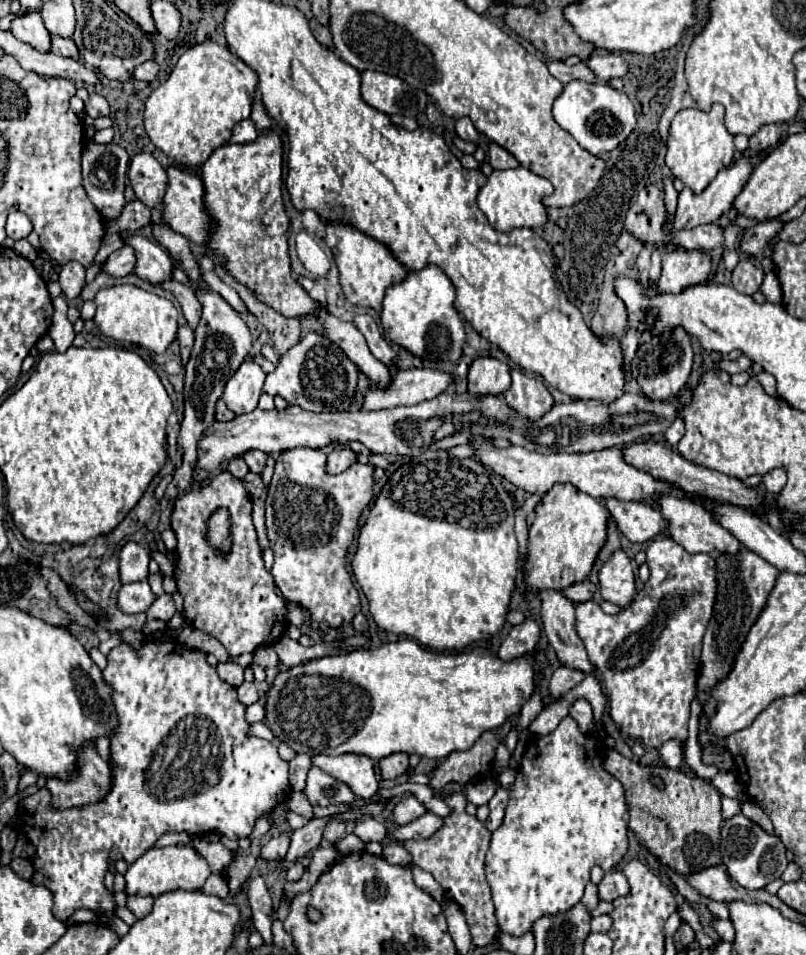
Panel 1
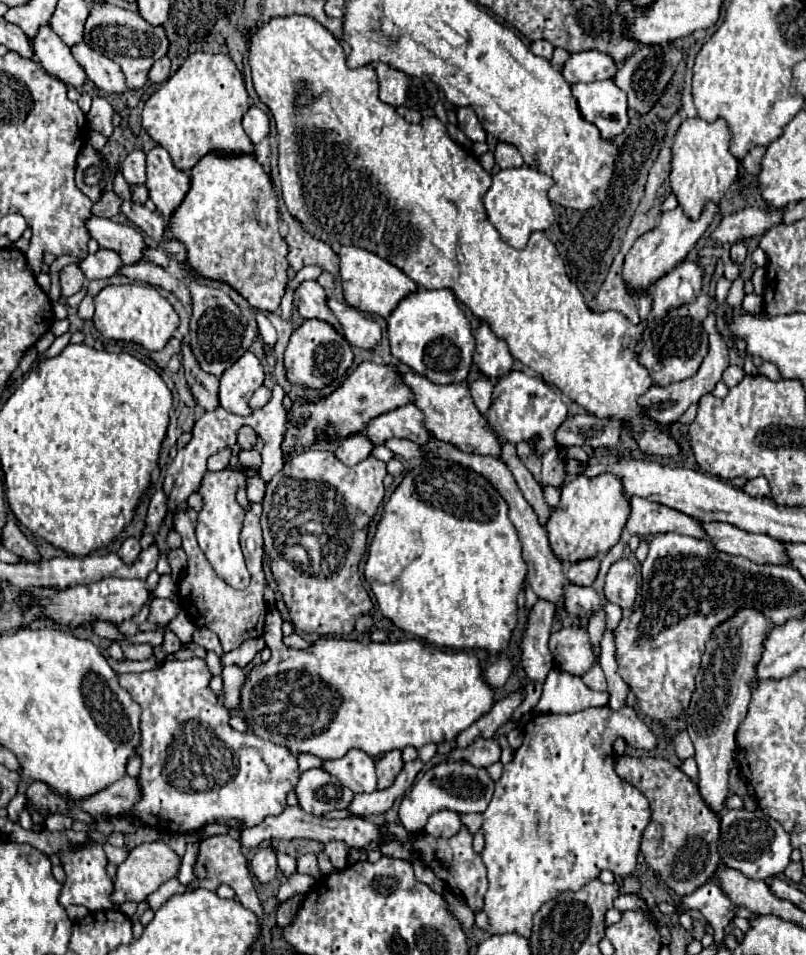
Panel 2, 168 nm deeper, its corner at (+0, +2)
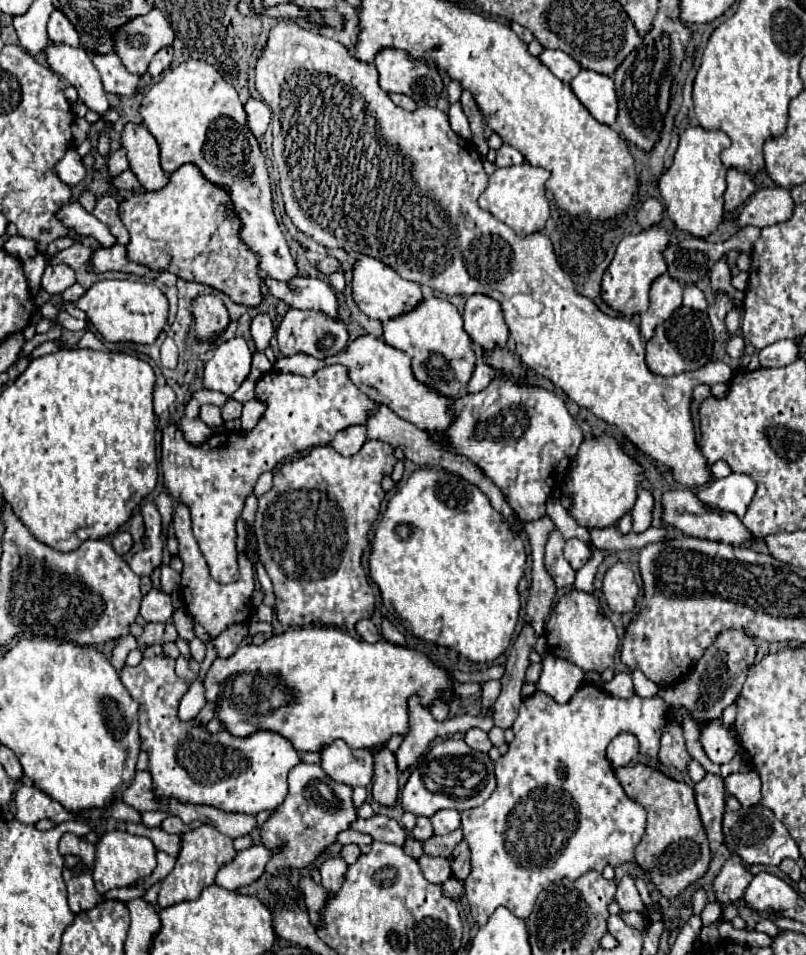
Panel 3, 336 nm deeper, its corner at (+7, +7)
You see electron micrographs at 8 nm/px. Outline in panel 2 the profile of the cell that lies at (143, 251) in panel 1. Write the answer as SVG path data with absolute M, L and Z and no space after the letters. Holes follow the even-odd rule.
M91 216L87 222L89 234L99 242L101 248L109 248L119 252L125 266L137 264L143 258L143 252L147 248L143 234L127 224L117 224L107 218L95 218Z

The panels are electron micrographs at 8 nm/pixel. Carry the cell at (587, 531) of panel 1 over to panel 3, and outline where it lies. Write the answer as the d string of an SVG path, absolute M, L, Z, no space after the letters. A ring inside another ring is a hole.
M610 435L584 439L578 447L578 455L576 465L570 469L564 483L564 491L572 499L570 515L586 529L610 527L632 509L636 491L644 481L644 469L628 453L624 453L618 441Z

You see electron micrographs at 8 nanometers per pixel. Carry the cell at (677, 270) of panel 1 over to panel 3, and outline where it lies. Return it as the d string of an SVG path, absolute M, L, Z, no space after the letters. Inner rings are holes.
M662 275L652 283L650 307L640 315L640 335L648 341L654 329L662 325L682 305L682 285L670 275Z

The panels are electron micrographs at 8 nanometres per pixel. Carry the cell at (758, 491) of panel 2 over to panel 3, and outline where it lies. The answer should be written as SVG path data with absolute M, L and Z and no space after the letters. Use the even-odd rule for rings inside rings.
M730 473L724 479L714 479L714 483L710 483L706 489L696 491L696 497L704 505L744 517L752 497L754 497L754 491L756 491L756 483L750 475Z

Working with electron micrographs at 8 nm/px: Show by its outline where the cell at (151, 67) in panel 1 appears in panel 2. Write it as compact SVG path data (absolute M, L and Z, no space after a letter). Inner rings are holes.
M165 56L165 58L159 58L159 60L151 66L151 70L149 70L149 80L151 80L151 82L163 82L163 80L169 76L169 66L171 66L171 62L169 62L167 56Z

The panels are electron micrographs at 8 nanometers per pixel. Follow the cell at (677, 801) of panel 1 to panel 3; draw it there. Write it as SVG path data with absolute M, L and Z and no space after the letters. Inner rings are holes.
M628 765L616 769L616 777L626 795L646 809L646 833L636 847L636 863L650 877L654 887L668 899L680 895L686 887L696 883L712 861L708 849L708 837L700 821L700 813L694 801L694 789L686 783L664 777L660 771L648 765ZM682 841L682 847L672 847Z

